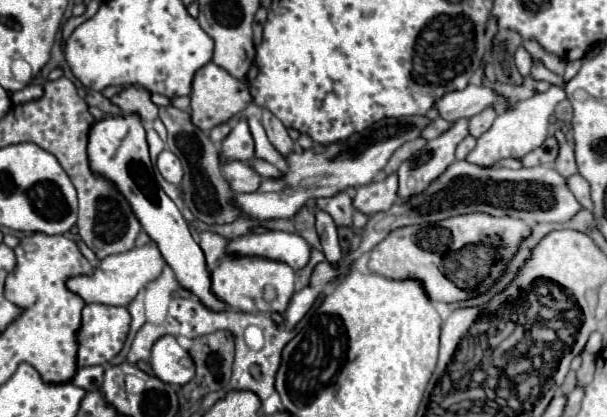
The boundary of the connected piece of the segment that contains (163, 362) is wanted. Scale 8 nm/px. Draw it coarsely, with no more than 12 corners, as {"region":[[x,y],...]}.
{"region":[[173,336],[155,342],[151,368],[159,380],[183,386],[195,364]]}

